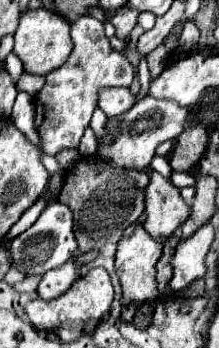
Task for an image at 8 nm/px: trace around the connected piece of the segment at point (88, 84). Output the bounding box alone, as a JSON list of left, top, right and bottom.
[34,16,134,156]

